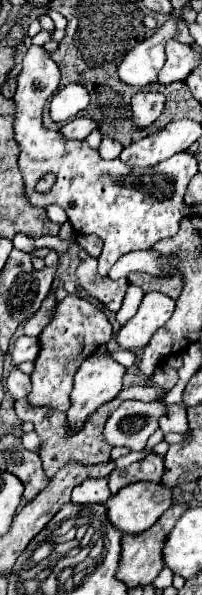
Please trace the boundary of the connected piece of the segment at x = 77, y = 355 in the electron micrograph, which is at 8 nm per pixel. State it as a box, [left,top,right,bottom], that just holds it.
[27,296,113,412]

